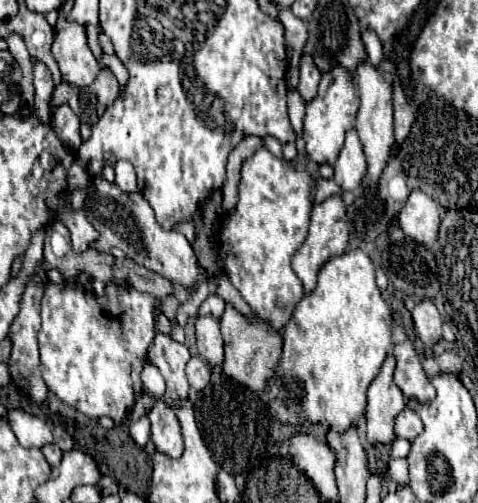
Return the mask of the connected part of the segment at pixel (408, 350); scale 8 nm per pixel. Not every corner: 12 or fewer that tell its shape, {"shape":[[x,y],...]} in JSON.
{"shape":[[409,340],[395,346],[395,384],[405,398],[435,396]]}

